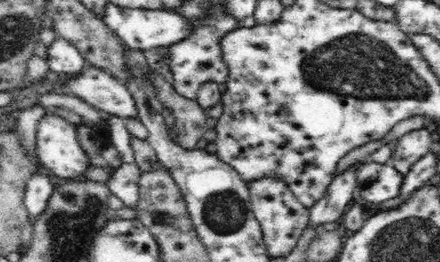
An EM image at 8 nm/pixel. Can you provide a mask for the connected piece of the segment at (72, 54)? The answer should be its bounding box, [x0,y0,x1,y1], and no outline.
[46,37,86,74]

